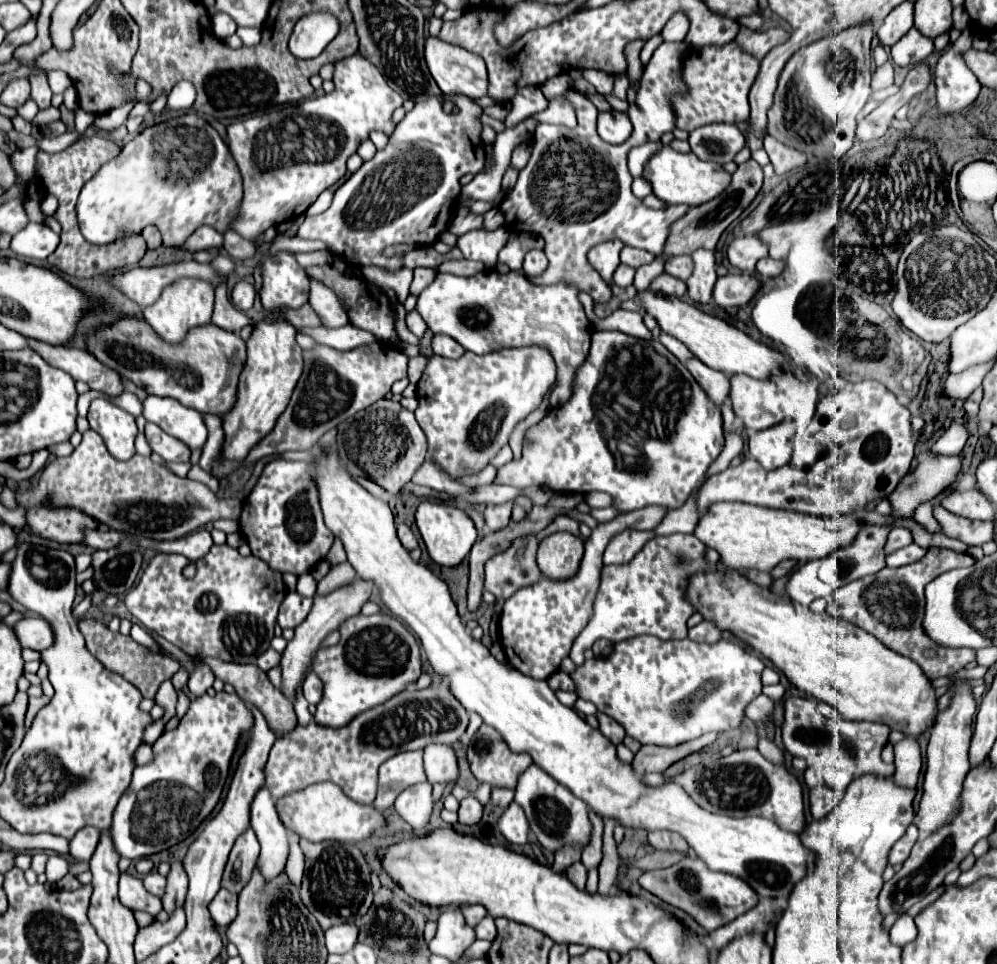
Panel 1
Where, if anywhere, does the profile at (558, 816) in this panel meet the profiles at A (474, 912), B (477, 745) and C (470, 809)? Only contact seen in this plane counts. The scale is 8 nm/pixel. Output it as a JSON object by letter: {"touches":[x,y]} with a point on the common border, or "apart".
{"A":"apart","B":{"touches":[520,773]},"C":"apart"}

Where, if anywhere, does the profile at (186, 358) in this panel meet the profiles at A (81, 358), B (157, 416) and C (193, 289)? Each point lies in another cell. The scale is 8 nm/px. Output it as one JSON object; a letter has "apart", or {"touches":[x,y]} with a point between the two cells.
{"A":{"touches":[105,364]},"B":{"touches":[178,401]},"C":{"touches":[172,343]}}

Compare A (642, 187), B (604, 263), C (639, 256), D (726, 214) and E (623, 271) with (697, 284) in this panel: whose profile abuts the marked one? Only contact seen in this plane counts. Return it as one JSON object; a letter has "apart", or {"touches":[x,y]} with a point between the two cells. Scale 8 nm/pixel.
{"A":"apart","B":"apart","C":"apart","D":{"touches":[701,248]},"E":"apart"}

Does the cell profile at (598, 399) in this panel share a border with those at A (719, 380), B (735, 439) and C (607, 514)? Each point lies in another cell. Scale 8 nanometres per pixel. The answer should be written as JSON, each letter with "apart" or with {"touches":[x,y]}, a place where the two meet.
{"A":{"touches":[700,386]},"B":{"touches":[718,455]},"C":{"touches":[616,509]}}

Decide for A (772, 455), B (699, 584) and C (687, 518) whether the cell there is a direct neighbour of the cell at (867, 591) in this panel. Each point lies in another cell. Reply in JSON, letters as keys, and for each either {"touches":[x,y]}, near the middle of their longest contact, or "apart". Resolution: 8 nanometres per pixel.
{"A":"apart","B":{"touches":[881,643]},"C":"apart"}

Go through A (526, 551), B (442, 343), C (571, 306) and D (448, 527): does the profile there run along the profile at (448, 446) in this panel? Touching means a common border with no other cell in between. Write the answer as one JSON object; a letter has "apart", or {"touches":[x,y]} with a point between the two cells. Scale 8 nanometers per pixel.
{"A":"apart","B":{"touches":[448,357]},"C":{"touches":[520,347]},"D":"apart"}

